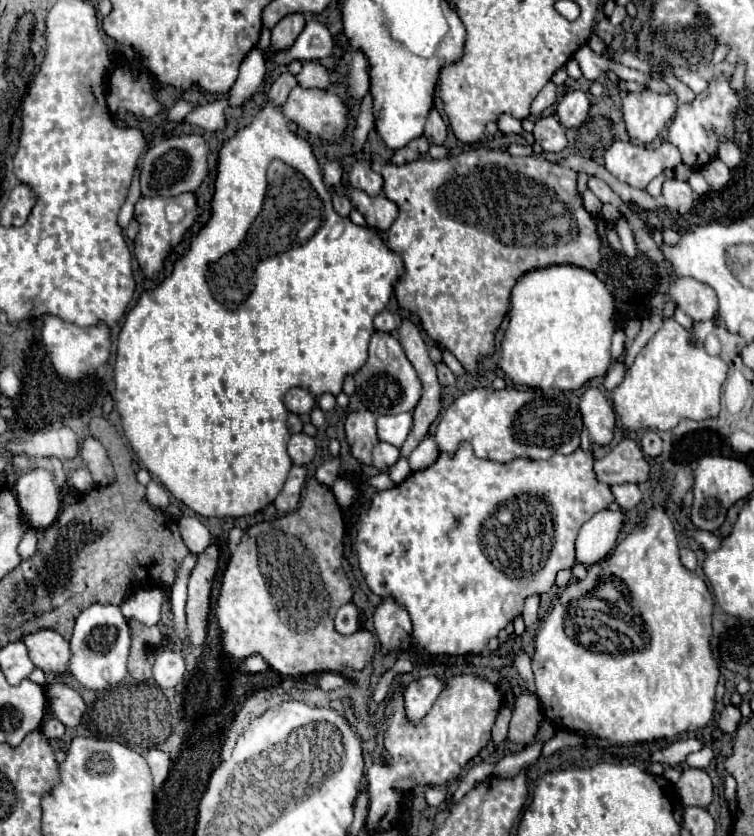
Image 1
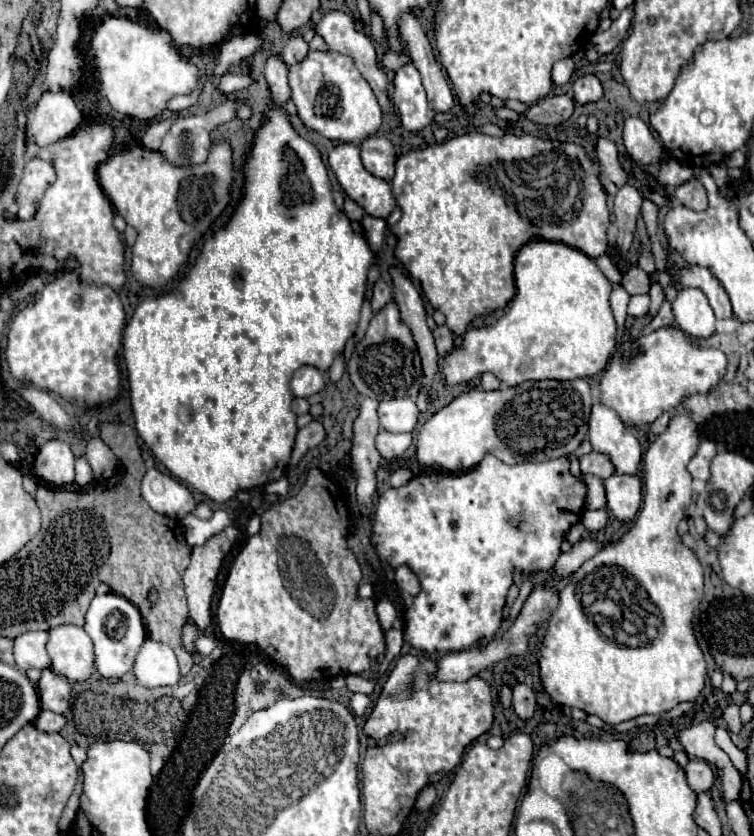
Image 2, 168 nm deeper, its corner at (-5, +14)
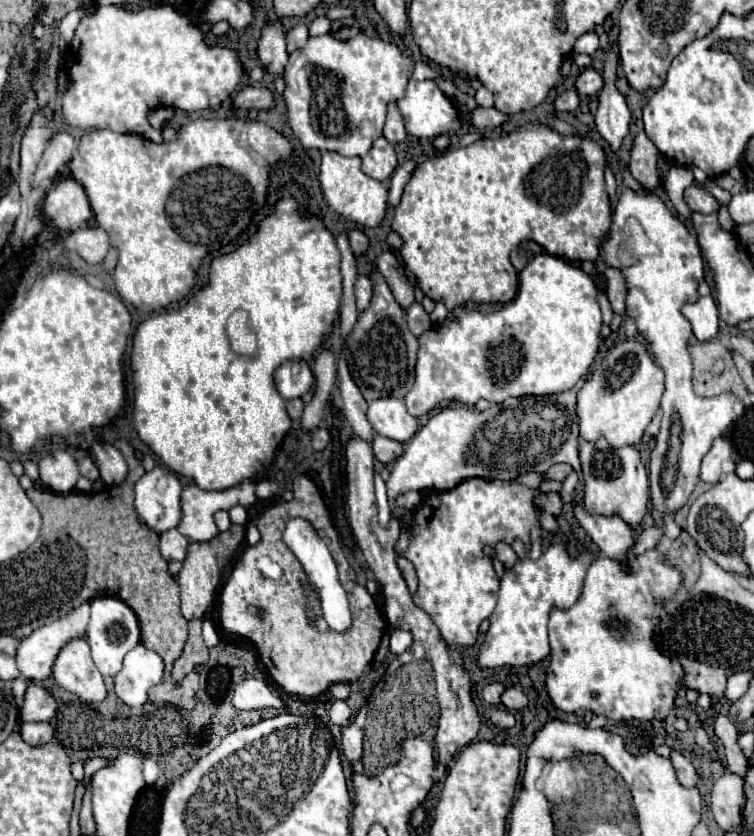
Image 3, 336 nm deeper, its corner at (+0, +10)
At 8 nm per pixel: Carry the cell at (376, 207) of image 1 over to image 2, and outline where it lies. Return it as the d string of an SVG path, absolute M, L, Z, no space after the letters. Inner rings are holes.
M339 144L339 146L335 146L329 152L329 166L335 172L335 178L337 178L339 186L345 190L345 194L351 200L355 200L369 216L387 218L393 212L393 208L397 206L397 202L393 198L393 192L391 192L391 184L365 170L365 166L361 162L361 156L359 156L359 148L355 144Z

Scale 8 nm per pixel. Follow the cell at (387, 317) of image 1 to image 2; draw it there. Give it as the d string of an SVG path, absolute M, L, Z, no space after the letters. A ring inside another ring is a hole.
M377 280L373 286L373 296L371 296L373 312L379 312L387 302L391 302L391 290L383 280Z

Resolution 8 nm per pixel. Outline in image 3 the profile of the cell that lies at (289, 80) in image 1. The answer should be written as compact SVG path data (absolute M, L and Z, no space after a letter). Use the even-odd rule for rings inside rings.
M304 22L296 24L288 34L286 34L286 44L288 44L288 52L294 52L298 48L304 48L308 40L308 26Z

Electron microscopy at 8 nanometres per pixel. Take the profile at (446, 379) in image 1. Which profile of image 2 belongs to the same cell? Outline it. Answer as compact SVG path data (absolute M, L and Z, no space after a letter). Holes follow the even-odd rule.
M445 324L435 326L433 338L435 338L435 348L437 348L439 354L445 354L445 352L449 352L453 348L453 334Z

